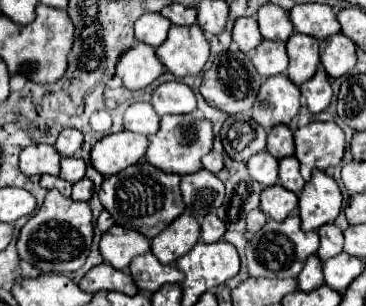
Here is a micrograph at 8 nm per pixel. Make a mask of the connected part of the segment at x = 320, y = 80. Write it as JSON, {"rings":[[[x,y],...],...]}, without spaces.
{"rings":[[[320,67],[312,79],[300,85],[300,91],[306,99],[306,105],[312,113],[320,113],[330,105],[332,99],[332,87],[326,71]]]}

